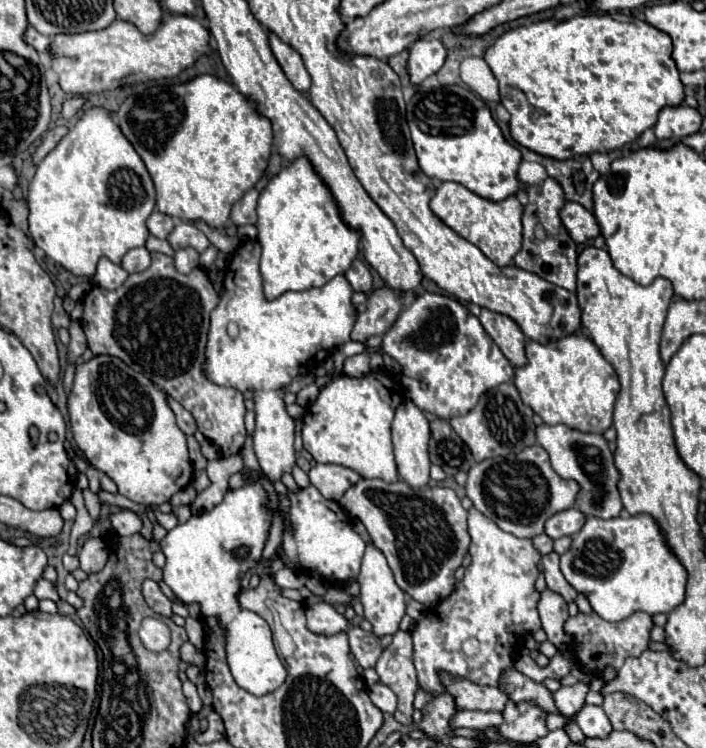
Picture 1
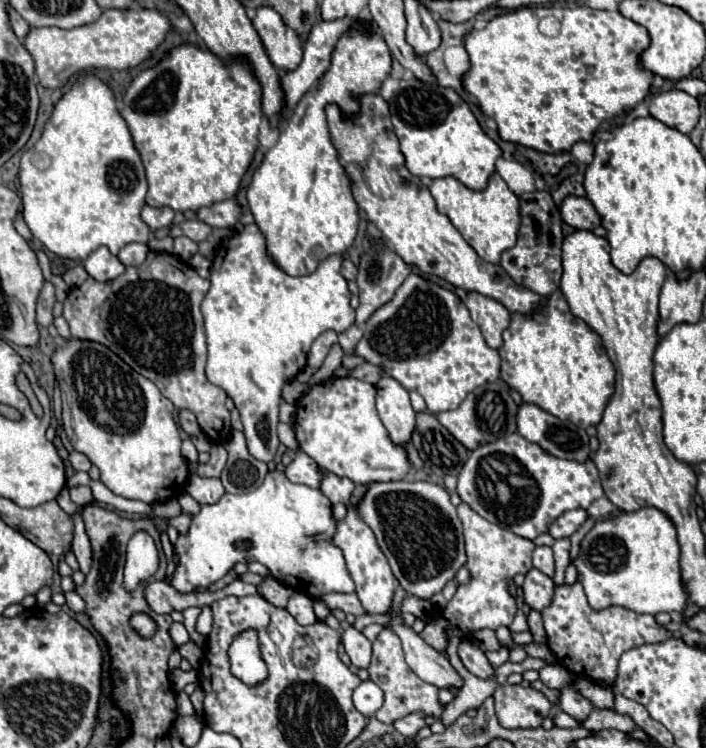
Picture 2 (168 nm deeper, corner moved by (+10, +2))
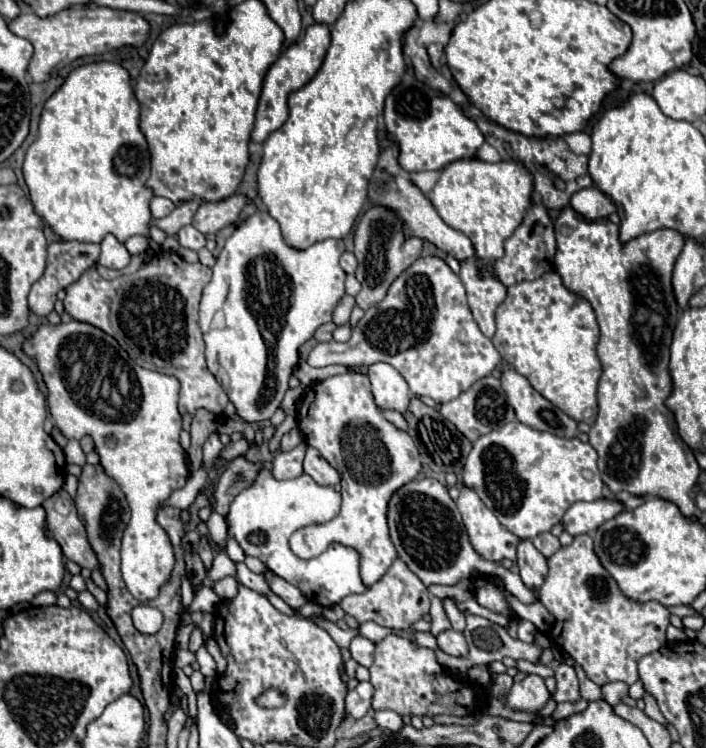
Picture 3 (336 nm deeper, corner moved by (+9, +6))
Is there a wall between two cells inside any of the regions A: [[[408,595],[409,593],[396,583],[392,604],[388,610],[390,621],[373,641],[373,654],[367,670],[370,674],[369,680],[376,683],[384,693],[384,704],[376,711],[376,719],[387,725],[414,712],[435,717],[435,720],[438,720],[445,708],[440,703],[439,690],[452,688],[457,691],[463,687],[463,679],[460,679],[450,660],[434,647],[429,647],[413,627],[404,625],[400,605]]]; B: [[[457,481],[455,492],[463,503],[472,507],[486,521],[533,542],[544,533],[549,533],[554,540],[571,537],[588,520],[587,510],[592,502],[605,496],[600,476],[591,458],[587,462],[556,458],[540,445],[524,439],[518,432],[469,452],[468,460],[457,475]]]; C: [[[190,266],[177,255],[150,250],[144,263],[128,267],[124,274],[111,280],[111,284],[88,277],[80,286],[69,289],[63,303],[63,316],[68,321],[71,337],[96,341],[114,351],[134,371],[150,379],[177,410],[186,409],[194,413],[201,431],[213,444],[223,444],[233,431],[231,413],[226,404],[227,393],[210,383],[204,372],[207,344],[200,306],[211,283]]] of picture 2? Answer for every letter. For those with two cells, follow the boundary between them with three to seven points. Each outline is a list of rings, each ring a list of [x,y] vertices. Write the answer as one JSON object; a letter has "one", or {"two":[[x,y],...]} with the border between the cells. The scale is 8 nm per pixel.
{"A":{"two":[[385,628],[388,628],[399,639],[405,662],[421,678],[439,689]]},"B":{"two":[[586,510],[581,507],[566,510],[549,525],[549,532]]},"C":"one"}

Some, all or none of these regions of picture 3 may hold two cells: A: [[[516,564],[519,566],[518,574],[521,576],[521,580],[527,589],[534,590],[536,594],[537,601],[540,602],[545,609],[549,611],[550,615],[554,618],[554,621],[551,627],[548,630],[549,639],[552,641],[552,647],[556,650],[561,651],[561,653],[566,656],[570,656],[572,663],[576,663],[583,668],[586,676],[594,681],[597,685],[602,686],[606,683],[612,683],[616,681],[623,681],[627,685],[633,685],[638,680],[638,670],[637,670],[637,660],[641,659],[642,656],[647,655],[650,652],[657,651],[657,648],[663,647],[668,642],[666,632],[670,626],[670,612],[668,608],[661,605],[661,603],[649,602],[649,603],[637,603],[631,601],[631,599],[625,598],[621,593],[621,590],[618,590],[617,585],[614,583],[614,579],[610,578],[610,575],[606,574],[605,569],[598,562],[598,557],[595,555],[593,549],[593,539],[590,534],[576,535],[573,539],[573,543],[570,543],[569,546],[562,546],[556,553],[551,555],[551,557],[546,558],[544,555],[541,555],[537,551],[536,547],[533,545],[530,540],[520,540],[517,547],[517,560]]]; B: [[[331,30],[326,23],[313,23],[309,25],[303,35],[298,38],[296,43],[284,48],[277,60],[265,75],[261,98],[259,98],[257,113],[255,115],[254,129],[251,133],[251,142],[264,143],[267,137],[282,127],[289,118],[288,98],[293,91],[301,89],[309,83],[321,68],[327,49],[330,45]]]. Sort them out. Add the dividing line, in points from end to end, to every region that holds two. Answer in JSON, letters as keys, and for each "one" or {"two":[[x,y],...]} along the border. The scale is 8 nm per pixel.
{"A":{"two":[[547,558],[547,574],[535,593]]},"B":"one"}

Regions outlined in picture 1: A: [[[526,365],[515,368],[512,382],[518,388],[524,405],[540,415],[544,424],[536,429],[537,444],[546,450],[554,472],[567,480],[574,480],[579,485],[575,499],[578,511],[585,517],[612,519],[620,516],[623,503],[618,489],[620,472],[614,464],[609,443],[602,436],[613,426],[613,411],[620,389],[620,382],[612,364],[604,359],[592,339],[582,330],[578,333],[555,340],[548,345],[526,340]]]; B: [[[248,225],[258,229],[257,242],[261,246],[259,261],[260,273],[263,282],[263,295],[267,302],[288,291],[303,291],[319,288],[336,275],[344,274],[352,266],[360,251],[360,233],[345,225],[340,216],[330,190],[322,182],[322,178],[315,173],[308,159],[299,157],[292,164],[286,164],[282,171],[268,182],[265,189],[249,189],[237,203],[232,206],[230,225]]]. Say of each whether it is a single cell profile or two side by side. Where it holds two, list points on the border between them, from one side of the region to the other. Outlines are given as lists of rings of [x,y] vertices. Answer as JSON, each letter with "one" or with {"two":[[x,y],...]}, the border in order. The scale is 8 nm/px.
{"A":{"two":[[544,424],[561,423],[582,432],[595,432],[601,435]]},"B":{"two":[[260,191],[256,202],[256,221],[254,227]]}}

